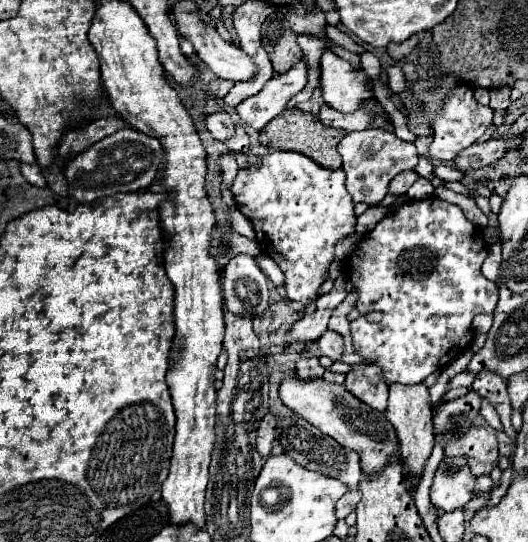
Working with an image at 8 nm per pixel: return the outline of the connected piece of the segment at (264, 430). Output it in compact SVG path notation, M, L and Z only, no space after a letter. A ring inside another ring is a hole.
M266 415L258 427L258 439L256 439L256 447L258 447L258 453L266 459L272 451L272 443L274 439L278 437L278 421L274 415Z

